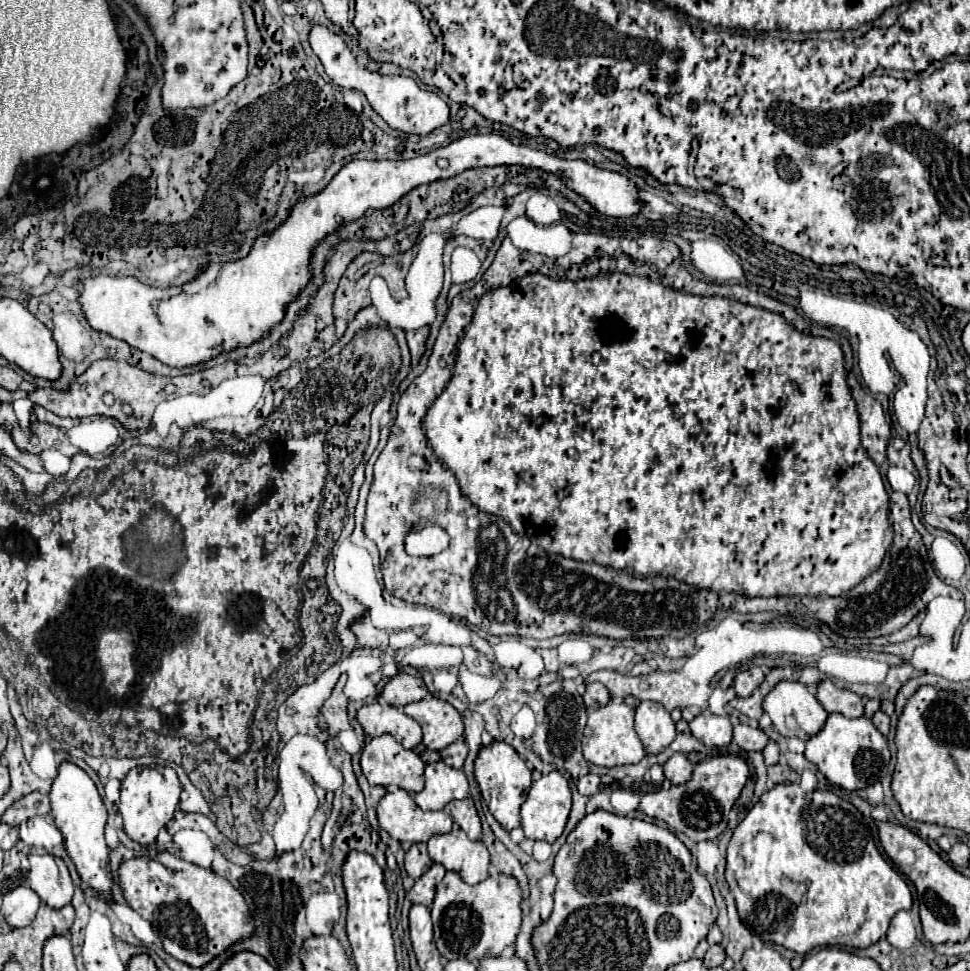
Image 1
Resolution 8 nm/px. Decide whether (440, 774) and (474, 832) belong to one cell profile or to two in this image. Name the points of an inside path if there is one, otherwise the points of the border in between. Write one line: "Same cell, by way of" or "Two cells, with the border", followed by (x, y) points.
Two cells, with the border (445, 809), (446, 805), (449, 802), (452, 802), (453, 800), (462, 800), (463, 798), (470, 797)

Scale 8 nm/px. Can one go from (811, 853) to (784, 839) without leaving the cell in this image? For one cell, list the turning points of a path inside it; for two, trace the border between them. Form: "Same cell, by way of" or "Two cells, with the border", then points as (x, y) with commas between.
Same cell, by way of (797, 851)

